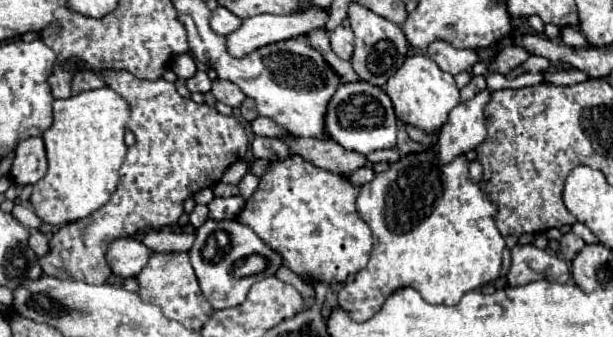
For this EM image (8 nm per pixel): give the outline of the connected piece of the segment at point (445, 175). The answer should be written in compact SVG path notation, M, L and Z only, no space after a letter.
M435 149L423 153L401 155L389 171L379 173L371 183L361 187L357 197L357 213L371 227L375 247L367 267L355 275L355 283L343 285L339 291L339 307L347 309L355 321L371 319L383 305L385 297L403 285L411 285L421 291L429 303L457 305L467 291L493 283L501 275L501 253L505 239L495 227L495 203L481 191L481 185L469 179L469 163L461 155L449 165L439 161Z

